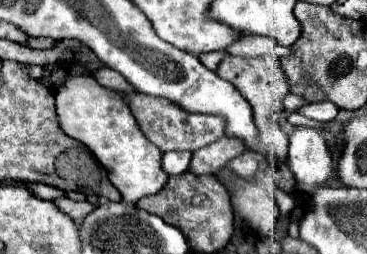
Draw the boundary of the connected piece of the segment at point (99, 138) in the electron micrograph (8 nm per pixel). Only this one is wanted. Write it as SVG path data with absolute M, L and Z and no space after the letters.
M68 74L66 82L54 90L54 96L60 128L90 148L90 152L106 168L110 182L122 194L122 200L134 204L144 196L158 194L166 186L168 174L176 176L188 170L192 152L169 151L162 156L162 152L146 136L142 136L142 130L136 124L128 104L124 104L112 90L102 88L92 76Z

